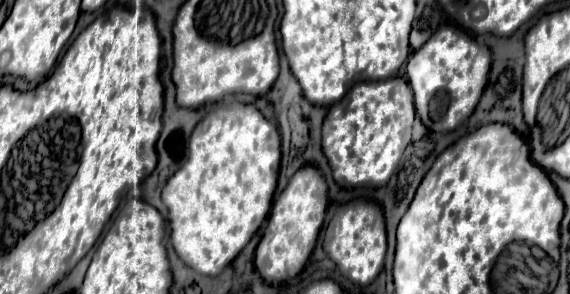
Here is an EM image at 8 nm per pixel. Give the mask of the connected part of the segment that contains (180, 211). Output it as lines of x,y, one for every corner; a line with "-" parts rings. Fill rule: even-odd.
230,100
230,102
222,102
222,106
214,106
202,120
200,124
196,124
196,128
192,130
192,136
188,138
188,152
184,158
184,164
168,178
168,182
164,184
162,190
162,202
168,206
170,212
170,220
168,220
168,230
170,230
170,242
178,254
178,258
194,268
200,274
208,274
208,276
216,276
226,264
230,264
234,260
234,256
248,244
248,240
252,238
252,234
260,228
260,224
264,222
266,214
270,212
270,204
272,204
272,196
276,190
276,180
278,180
278,168
280,168
280,132
278,128
252,104
252,102
238,102
238,100

